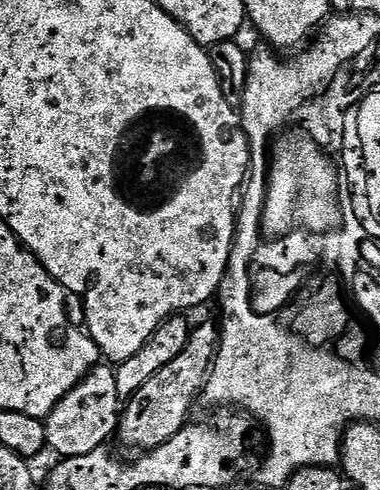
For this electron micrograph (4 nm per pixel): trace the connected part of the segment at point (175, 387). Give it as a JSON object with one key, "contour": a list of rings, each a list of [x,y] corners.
{"contour":[[[202,322],[193,327],[188,344],[184,344],[184,352],[172,360],[172,364],[164,364],[152,380],[144,383],[144,388],[136,392],[121,407],[116,431],[117,441],[131,446],[134,452],[155,450],[160,444],[172,440],[188,424],[190,409],[206,382],[206,373],[215,365],[216,355],[220,349],[220,326],[215,322]]]}

